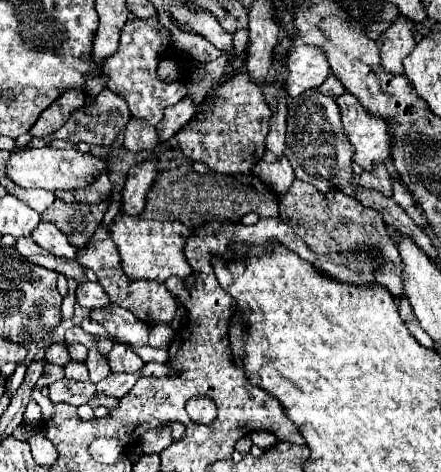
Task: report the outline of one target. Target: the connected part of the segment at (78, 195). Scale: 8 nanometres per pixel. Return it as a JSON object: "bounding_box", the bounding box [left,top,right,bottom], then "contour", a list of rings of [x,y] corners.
{"bounding_box":[55,172,113,202],"contour":[[[101,172],[97,180],[79,190],[55,190],[55,196],[67,202],[101,202],[113,192],[113,186],[107,178],[107,172]]]}

